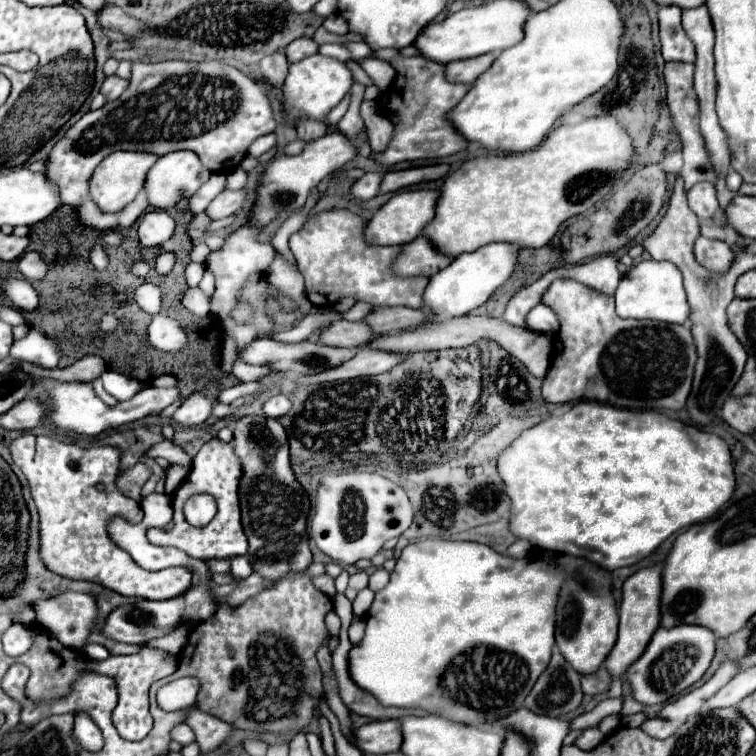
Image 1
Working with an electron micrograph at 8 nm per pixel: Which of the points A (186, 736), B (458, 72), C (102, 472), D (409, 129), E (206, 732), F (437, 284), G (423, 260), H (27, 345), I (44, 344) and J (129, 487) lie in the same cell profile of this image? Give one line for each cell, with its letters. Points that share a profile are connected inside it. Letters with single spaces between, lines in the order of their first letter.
A
B
C
D
E
F
G
H I
J

